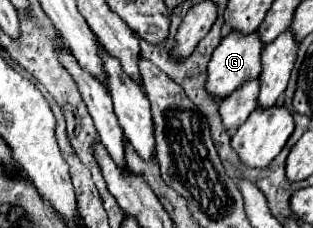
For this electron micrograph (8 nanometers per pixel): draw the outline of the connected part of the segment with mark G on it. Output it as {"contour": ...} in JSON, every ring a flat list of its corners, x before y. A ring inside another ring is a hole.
{"contour":[[231,31,229,35,225,35,219,43,219,47,213,51,213,57,207,65,207,81,205,81,205,91,215,99,225,99,229,97,231,93,235,93,243,83,251,81,251,79,257,79,259,73,261,73,261,61,259,61,259,55,261,55,261,41,255,33,251,35,239,35,237,31]]}

